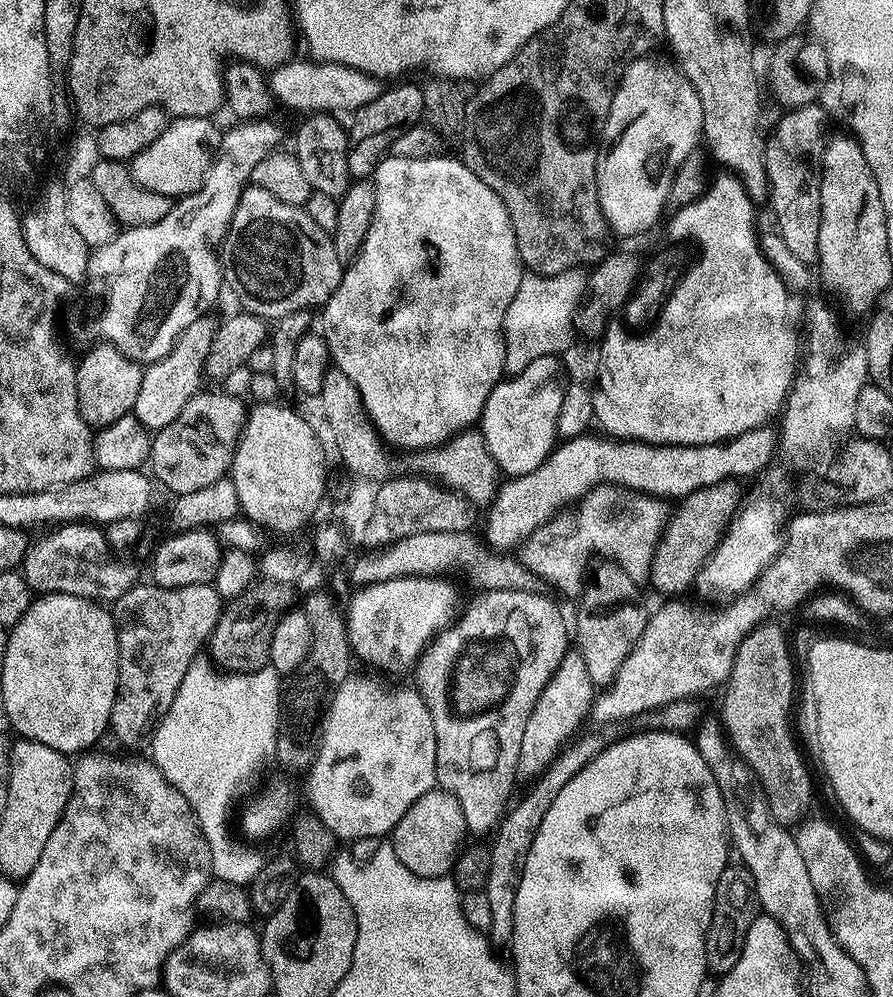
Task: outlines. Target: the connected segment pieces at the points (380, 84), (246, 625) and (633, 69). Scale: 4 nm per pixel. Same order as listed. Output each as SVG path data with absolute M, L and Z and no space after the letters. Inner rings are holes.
M294 58L273 69L268 78L273 97L279 103L281 101L294 110L304 112L302 114L355 112L380 97L385 90L383 79L371 72L360 71L345 64L307 59Z
M261 579L249 585L236 599L229 599L210 637L211 659L226 672L257 672L269 667L274 626L278 626L287 612L293 611L296 590L286 582Z
M655 55L643 56L624 72L604 123L604 135L599 141L600 158L596 162L596 189L600 209L608 219L608 227L620 236L636 236L648 232L660 220L669 203L675 174L689 155L701 147L704 134L704 111L694 86L675 63L655 60Z

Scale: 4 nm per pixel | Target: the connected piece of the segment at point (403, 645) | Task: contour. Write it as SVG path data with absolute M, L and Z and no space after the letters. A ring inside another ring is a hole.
M404 576L363 585L346 608L351 655L384 672L409 671L432 637L455 615L456 588L452 584L444 578Z

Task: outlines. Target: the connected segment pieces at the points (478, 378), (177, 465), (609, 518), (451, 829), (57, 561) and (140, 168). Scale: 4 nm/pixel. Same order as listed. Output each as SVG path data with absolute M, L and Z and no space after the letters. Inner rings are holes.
M388 154L376 167L374 183L376 217L370 226L370 234L366 234L366 242L359 256L344 268L344 277L338 282L334 294L323 304L318 324L324 327L322 335L328 346L331 363L340 368L357 387L361 402L383 439L389 445L397 444L400 448L427 450L443 444L461 430L471 429L480 419L486 398L490 398L494 386L499 384L505 375L503 319L506 318L507 307L513 301L514 294L517 294L519 284L526 275L526 269L520 262L510 214L506 214L502 198L498 198L498 194L494 194L494 190L490 190L490 186L486 186L486 182L482 182L478 174L471 172L464 165L463 159L451 160L448 154L425 160Z
M223 390L197 392L186 406L182 406L182 414L178 414L170 426L159 429L153 435L151 475L156 480L160 479L176 496L202 490L202 486L210 486L210 482L225 479L236 453L236 441L244 434L244 403L241 397L227 396Z
M597 484L579 498L569 528L564 525L563 515L553 516L523 537L518 548L518 559L543 581L550 580L573 598L581 595L580 575L595 552L604 556L600 558L615 564L631 580L647 581L652 575L656 548L670 521L668 504L667 499L635 492L619 484Z
M435 788L420 796L406 810L390 833L390 843L398 860L411 873L419 877L440 877L447 875L454 867L467 834L465 814L458 800L444 789Z
M75 522L53 530L56 531L37 543L31 543L24 556L22 575L32 591L43 595L74 594L102 602L115 602L133 587L131 570L114 557L108 557L110 545L107 535L99 527L86 522Z
M181 116L173 119L146 150L132 157L130 167L132 177L148 190L154 190L163 196L183 198L191 192L198 192L214 163L222 135L221 129L212 125L207 116Z

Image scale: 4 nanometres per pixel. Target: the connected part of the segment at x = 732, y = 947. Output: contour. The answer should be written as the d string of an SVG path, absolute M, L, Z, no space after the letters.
M740 862L729 863L728 867L722 870L722 878L718 878L718 886L714 890L710 926L704 936L709 973L722 977L732 969L734 962L738 962L738 958L742 954L742 946L746 942L746 934L755 922L757 915L755 882L750 870Z

